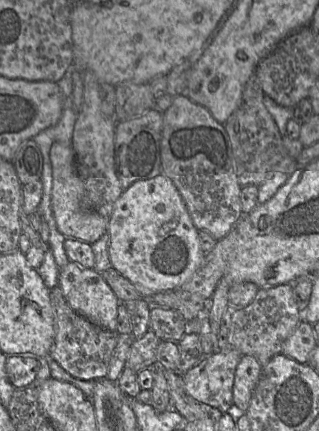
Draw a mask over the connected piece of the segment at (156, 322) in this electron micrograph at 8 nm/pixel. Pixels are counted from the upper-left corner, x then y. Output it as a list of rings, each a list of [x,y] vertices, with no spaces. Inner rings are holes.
[[[151,307],[149,329],[161,341],[178,342],[186,334],[186,321],[174,310]]]

